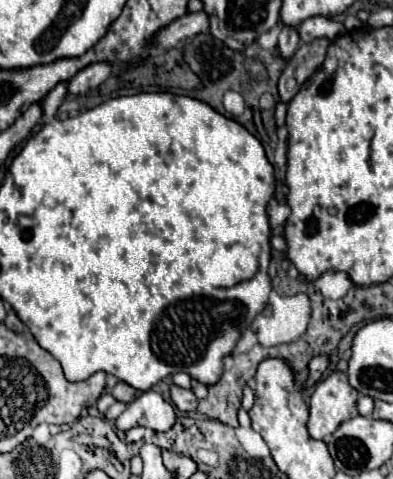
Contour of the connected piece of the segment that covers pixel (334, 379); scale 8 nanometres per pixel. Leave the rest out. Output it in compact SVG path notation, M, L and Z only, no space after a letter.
M333 372L315 386L309 400L307 430L315 440L329 442L337 426L351 418L357 402L357 390L347 382L347 374Z

